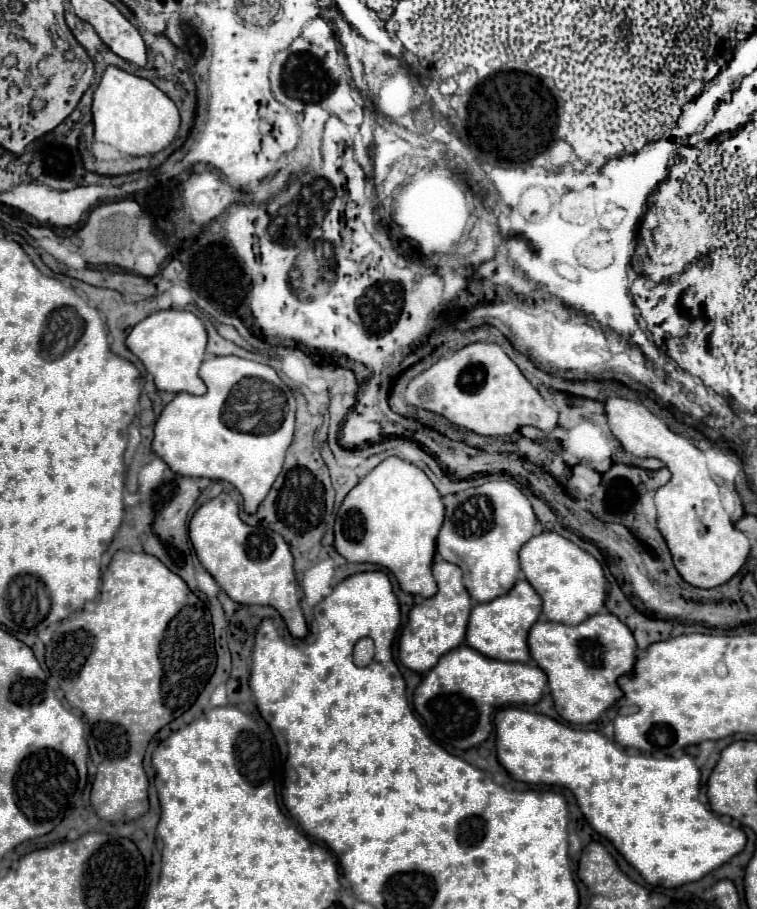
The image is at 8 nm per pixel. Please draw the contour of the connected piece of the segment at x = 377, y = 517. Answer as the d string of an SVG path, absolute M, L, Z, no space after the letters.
M390 456L382 460L374 470L370 470L342 500L334 522L334 548L348 562L370 562L388 568L396 576L404 592L430 598L438 590L430 568L442 520L444 520L444 504L430 478L410 462Z

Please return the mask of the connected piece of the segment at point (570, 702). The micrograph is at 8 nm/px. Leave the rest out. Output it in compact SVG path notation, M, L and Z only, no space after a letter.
M594 614L578 626L538 620L528 632L532 660L546 672L556 712L572 724L590 724L610 708L622 690L616 684L620 674L630 674L634 666L636 642L632 632L614 614Z

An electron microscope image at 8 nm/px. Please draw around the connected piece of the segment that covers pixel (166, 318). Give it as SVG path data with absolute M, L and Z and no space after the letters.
M160 310L160 312L154 312L154 314L146 316L128 334L126 348L142 360L144 368L148 370L148 374L152 374L154 384L156 384L158 390L162 390L162 392L188 392L188 394L204 394L206 392L206 386L204 386L204 382L198 376L198 368L200 368L200 364L204 360L206 330L204 330L200 318L194 316L192 312L184 312L184 310Z

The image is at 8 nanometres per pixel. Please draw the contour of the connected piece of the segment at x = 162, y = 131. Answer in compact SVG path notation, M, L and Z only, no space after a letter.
M108 66L92 102L94 140L118 148L126 156L150 156L164 150L178 134L180 114L176 104L150 80Z

